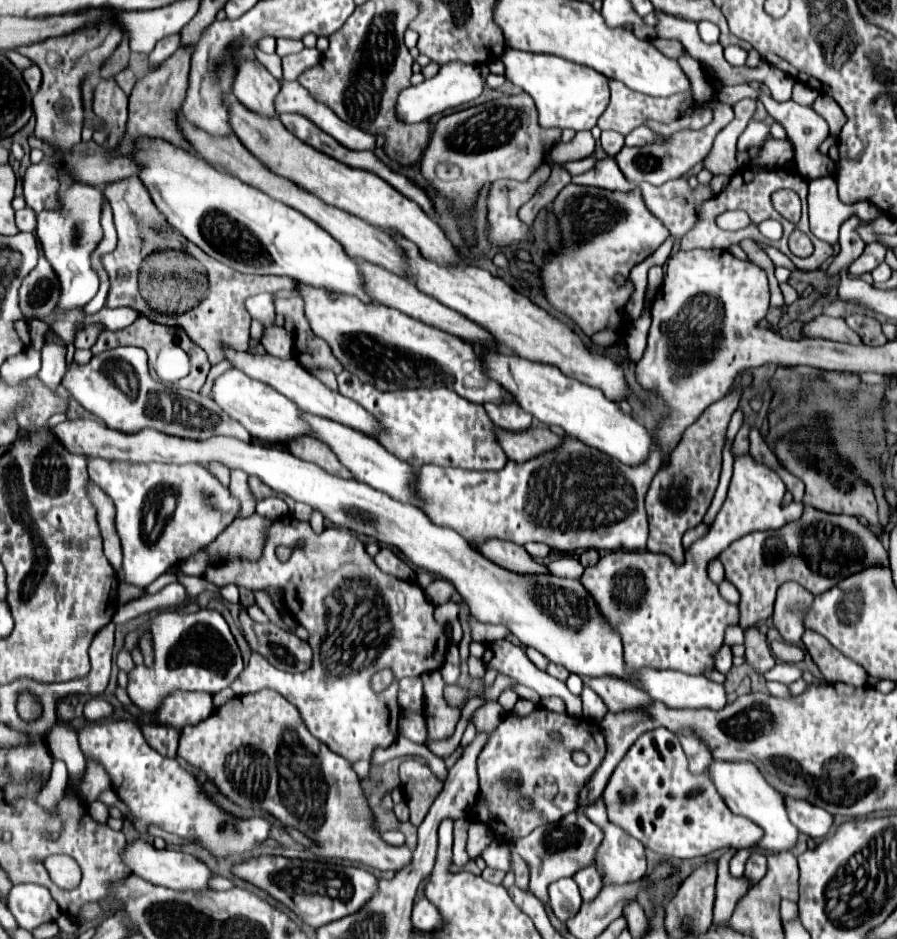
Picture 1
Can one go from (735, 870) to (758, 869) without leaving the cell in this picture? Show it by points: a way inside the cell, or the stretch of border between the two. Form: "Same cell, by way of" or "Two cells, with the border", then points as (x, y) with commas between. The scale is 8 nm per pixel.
Two cells, with the border (744, 875), (746, 860), (748, 860), (748, 858), (754, 853), (754, 851)

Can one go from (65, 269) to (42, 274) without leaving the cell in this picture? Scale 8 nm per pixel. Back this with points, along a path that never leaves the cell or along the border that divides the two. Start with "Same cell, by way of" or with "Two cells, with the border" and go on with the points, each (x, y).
Two cells, with the border (43, 254), (44, 258), (54, 269), (60, 283), (60, 297), (55, 309)

